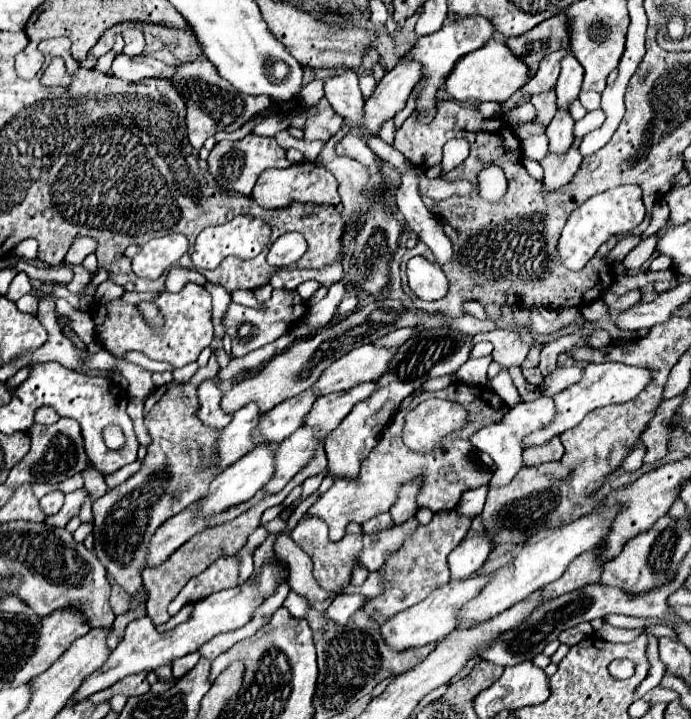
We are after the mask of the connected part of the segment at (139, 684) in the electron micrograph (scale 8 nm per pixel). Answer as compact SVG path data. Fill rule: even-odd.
M148 671L139 672L139 674L131 674L125 676L123 680L119 680L117 684L113 684L111 688L97 692L95 696L89 696L91 702L107 702L117 694L125 694L125 696L141 696L145 692L149 692L149 682L147 682Z

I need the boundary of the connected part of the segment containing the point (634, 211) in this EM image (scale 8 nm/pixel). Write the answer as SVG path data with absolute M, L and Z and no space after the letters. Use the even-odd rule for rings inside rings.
M619 186L613 190L607 190L599 196L593 196L587 200L587 204L579 206L567 220L563 234L559 238L559 256L563 264L571 270L581 270L597 252L597 248L611 236L619 236L627 230L633 230L639 226L645 218L645 206L641 200L641 188L639 186ZM609 220L613 226L609 226ZM611 228L611 232L609 232Z

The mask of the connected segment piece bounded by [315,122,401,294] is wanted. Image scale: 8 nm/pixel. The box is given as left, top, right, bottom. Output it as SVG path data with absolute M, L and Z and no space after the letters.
M343 122L341 130L325 142L325 146L323 146L323 150L321 150L321 154L317 156L315 162L319 166L327 168L339 182L339 196L341 196L341 202L343 202L341 216L345 220L359 220L361 222L361 228L359 228L359 234L357 234L357 240L355 240L355 250L353 250L351 260L347 262L347 272L345 272L343 280L351 280L351 284L357 284L363 292L375 294L375 292L379 292L387 286L389 262L391 262L391 258L397 250L397 242L399 242L399 236L401 236L401 220L397 220L397 216L393 216L385 206L371 202L367 168L363 168L357 160L339 156L335 152L335 146L339 144L339 140L343 140L343 136L349 132L349 128L351 128L349 122Z

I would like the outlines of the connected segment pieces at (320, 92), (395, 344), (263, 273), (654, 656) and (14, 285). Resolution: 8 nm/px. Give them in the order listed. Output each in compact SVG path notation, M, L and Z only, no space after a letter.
M313 80L305 86L300 93L301 101L309 106L316 105L324 97L323 82Z
M405 328L405 330L395 330L395 332L389 332L387 336L381 336L377 338L373 344L375 346L391 346L391 348L399 348L405 340L409 340L413 334L411 328Z
M269 247L264 249L257 257L250 260L241 260L229 256L214 270L204 271L204 276L213 284L221 284L227 292L235 292L239 288L255 290L259 286L265 286L275 272L273 266L267 264Z
M647 632L647 638L649 638L649 644L647 644L647 660L649 660L649 676L641 682L641 686L637 688L637 696L641 698L647 690L659 686L661 678L665 676L665 666L661 666L661 660L659 660L659 654L657 654L657 638L653 634Z
M19 272L15 278L13 278L13 282L11 282L11 286L9 286L9 290L7 290L7 294L5 294L5 298L7 300L11 300L11 302L17 302L21 296L25 296L25 294L35 294L37 290L31 286L31 282L29 282L29 276L25 274L25 272Z

